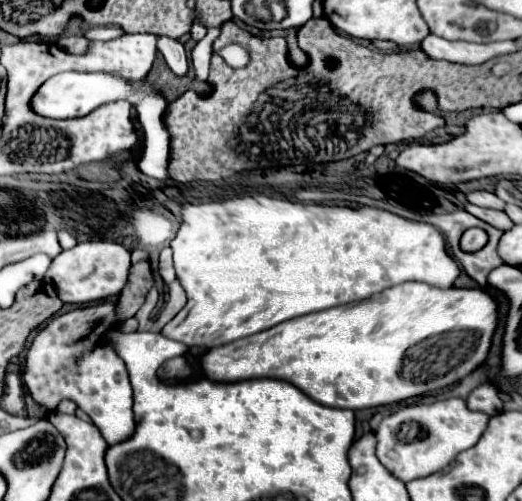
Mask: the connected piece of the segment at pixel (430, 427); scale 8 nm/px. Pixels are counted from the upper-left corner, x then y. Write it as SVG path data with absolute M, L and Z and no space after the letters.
M443 399L429 405L405 407L385 417L375 431L377 459L403 483L445 469L457 453L473 447L487 429L487 415L471 411L463 399Z

